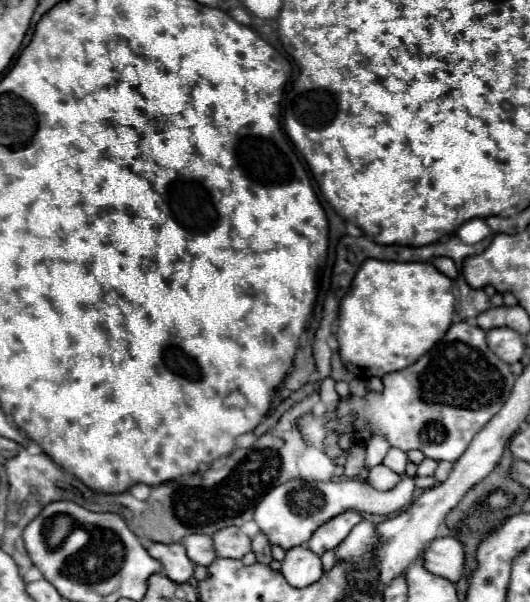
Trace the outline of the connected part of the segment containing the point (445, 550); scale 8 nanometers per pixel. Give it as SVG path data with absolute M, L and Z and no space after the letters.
M452 536L434 538L424 550L424 566L450 582L458 582L464 576L464 546Z

